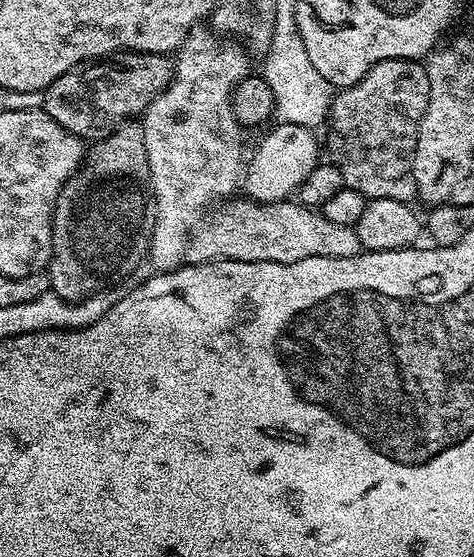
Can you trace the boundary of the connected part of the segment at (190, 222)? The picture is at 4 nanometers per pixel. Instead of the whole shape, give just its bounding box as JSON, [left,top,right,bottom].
[140,26,252,272]

